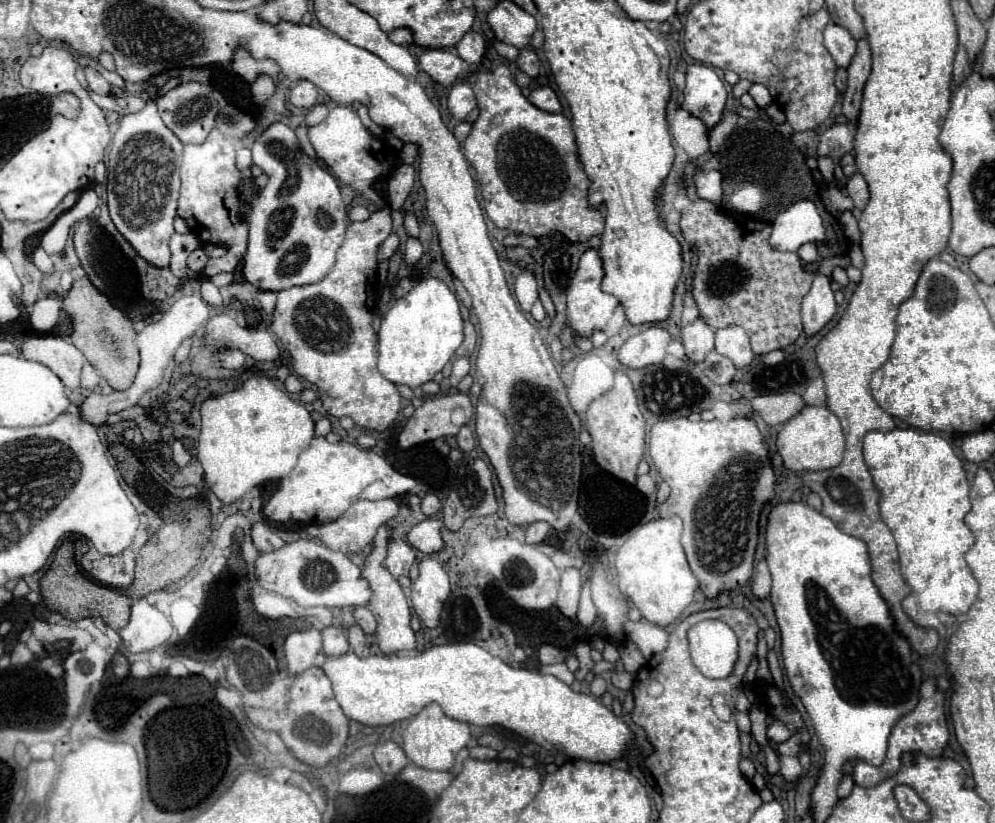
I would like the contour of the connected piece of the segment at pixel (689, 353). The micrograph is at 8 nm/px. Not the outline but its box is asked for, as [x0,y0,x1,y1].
[682,317,714,363]

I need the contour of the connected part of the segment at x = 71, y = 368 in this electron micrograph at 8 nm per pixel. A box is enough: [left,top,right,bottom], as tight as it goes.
[22,335,86,389]

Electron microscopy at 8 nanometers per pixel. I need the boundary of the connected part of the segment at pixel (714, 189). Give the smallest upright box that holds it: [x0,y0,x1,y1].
[694,169,722,205]

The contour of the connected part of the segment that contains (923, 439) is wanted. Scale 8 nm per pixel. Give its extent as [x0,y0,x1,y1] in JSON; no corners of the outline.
[864,429,978,615]

